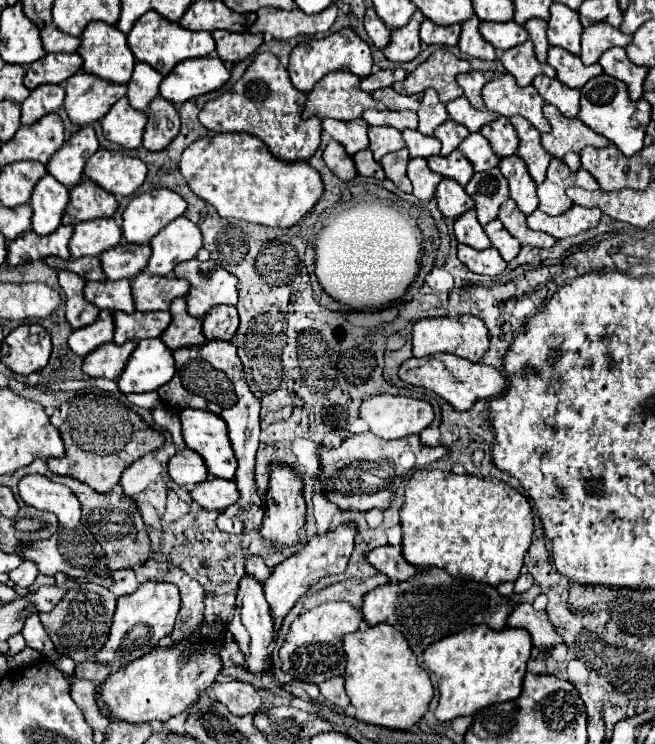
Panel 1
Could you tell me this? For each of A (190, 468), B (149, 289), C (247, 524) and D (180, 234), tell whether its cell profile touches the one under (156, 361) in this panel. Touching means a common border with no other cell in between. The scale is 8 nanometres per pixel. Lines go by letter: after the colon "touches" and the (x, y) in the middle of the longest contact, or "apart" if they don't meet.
A: apart
B: apart
C: touches (173, 374)
D: apart

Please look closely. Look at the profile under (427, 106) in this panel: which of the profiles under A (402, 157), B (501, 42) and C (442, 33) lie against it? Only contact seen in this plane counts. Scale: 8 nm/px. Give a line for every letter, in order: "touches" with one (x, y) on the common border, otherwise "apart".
A: apart
B: apart
C: apart

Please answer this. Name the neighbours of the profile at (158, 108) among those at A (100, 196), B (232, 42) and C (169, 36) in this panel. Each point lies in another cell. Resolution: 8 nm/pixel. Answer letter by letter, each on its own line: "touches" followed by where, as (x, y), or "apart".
A: apart
B: apart
C: apart

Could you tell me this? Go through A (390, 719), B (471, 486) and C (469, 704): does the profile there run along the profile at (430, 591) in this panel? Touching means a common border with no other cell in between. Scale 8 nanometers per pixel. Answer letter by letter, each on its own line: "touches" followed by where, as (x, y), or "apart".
A: touches (396, 628)
B: touches (444, 570)
C: touches (464, 629)

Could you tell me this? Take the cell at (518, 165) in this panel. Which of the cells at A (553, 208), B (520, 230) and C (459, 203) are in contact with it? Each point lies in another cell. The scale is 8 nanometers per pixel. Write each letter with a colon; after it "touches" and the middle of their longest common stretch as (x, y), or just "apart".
A: touches (537, 197)
B: touches (517, 206)
C: apart

